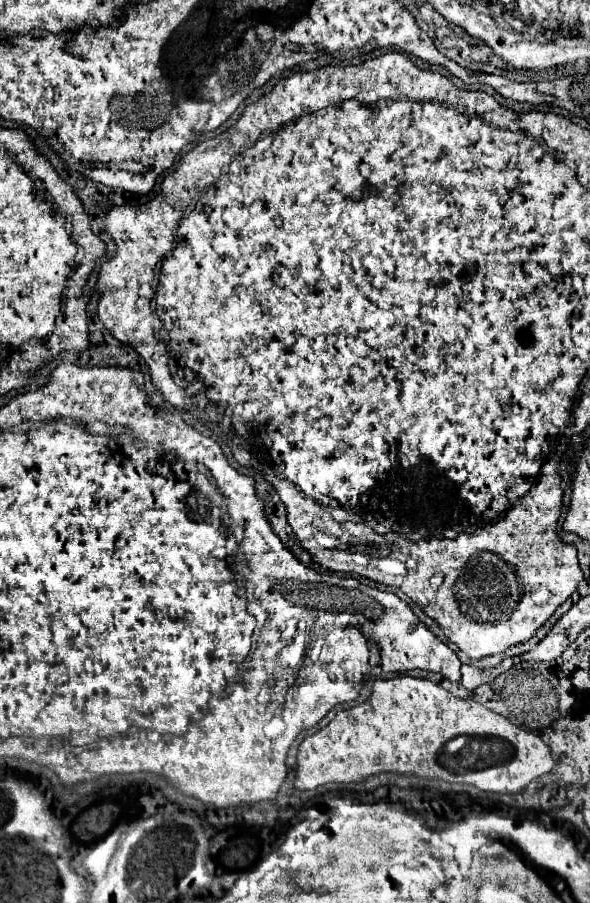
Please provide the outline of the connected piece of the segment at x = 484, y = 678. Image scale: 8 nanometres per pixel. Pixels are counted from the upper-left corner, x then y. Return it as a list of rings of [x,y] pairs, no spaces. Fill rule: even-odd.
[[[461,666],[461,684],[467,690],[475,690],[481,684],[489,684],[495,676],[501,674],[501,668],[475,668],[475,666]]]

